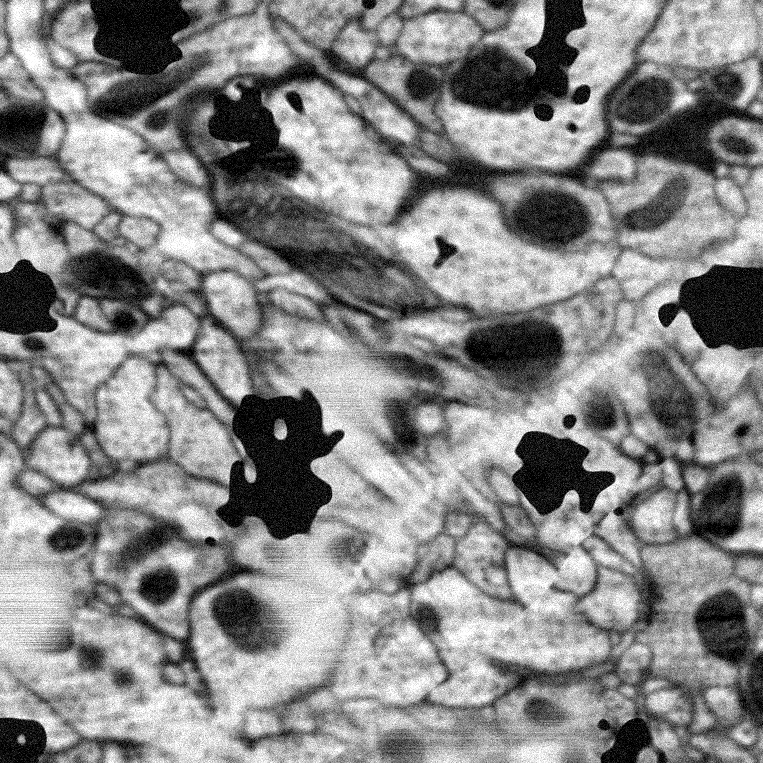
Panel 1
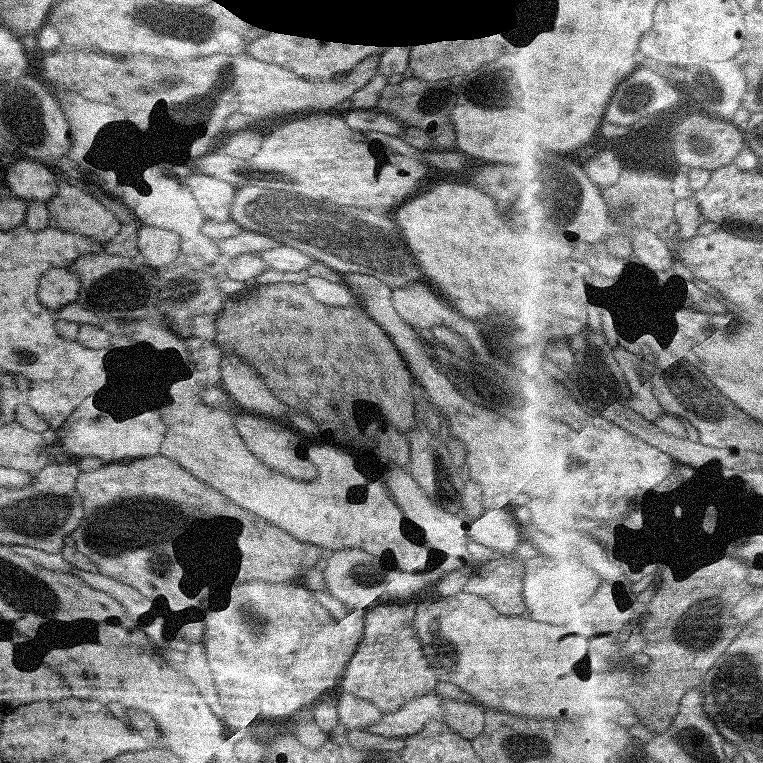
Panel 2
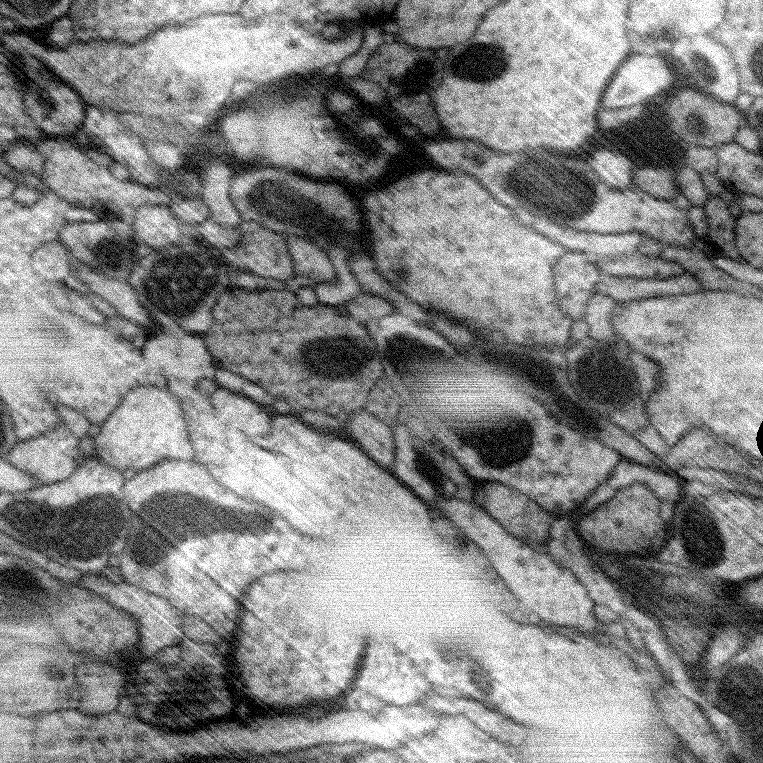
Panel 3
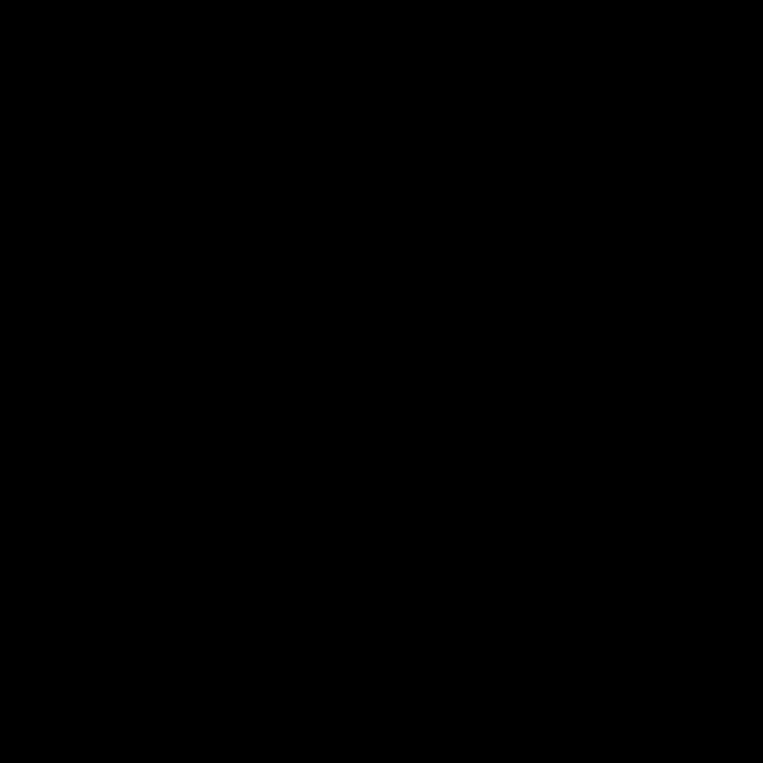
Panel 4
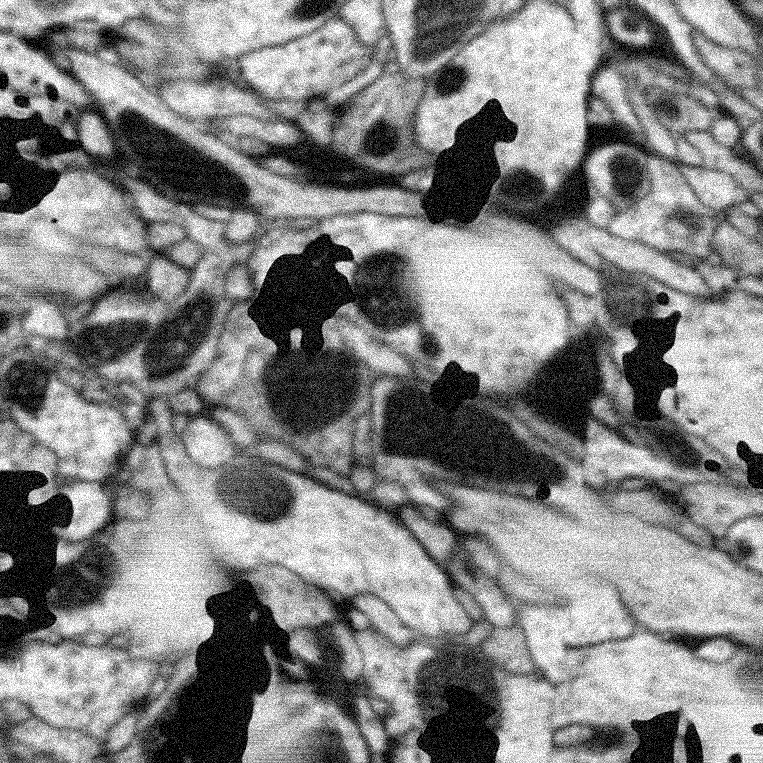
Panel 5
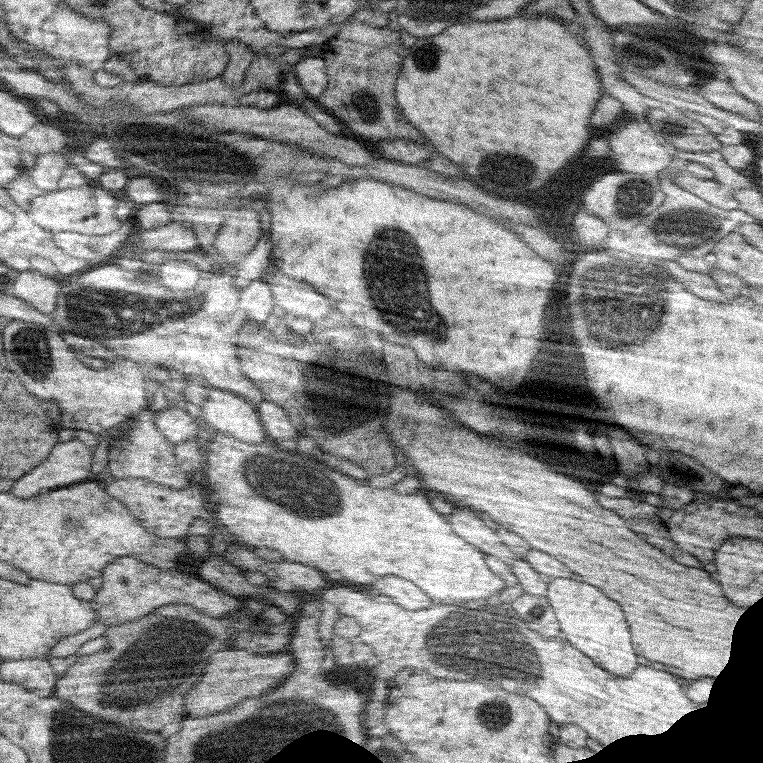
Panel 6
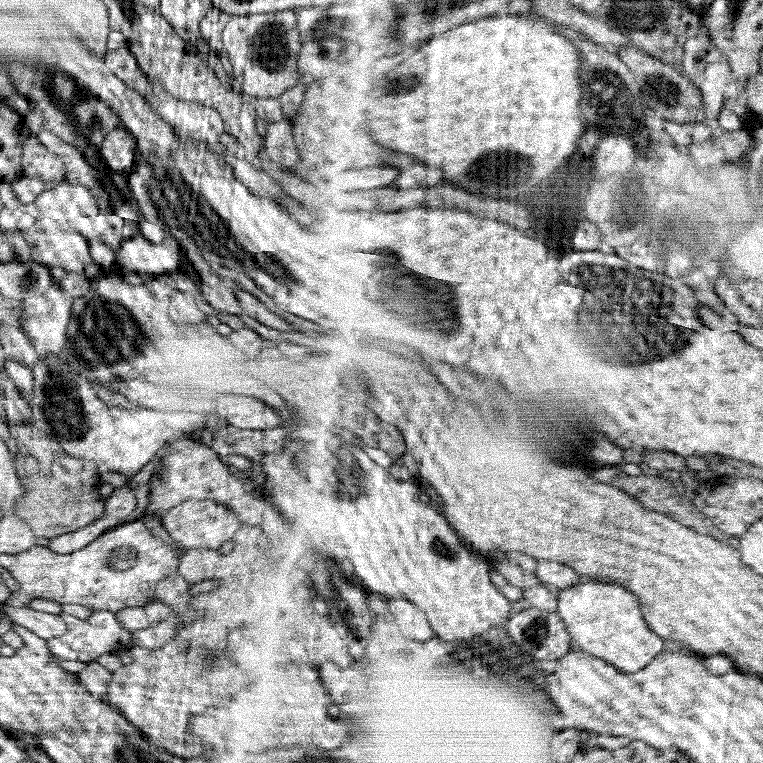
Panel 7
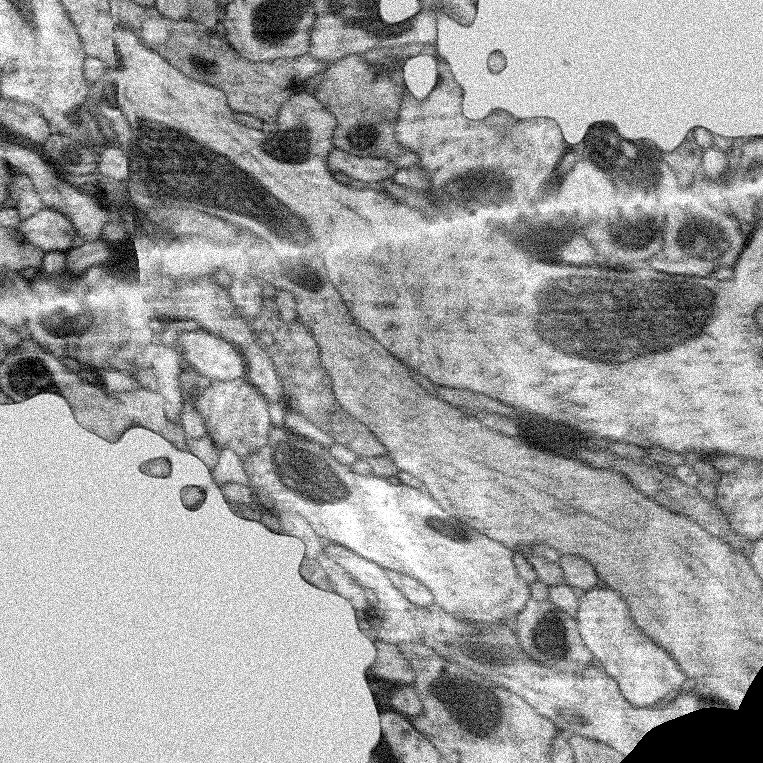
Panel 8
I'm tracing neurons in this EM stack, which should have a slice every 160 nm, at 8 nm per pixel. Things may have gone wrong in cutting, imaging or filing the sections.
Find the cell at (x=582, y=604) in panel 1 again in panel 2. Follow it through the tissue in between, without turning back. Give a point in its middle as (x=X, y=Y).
(x=607, y=608)

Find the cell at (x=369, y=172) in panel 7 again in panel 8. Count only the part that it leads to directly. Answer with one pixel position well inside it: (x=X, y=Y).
(x=367, y=170)

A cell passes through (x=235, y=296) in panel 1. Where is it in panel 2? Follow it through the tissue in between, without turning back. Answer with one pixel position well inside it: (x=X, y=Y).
(x=245, y=268)

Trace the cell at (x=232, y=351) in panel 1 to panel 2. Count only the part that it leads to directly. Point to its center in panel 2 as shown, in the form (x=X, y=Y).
(x=243, y=383)

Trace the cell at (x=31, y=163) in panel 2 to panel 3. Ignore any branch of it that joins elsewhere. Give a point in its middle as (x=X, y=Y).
(x=21, y=156)

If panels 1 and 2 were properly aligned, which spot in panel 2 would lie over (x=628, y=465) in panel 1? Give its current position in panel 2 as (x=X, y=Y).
(x=662, y=436)

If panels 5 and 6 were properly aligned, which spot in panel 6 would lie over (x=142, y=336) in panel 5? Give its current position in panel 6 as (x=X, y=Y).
(x=153, y=308)

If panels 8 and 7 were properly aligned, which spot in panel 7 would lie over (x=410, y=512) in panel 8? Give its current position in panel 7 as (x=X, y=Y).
(x=423, y=537)

